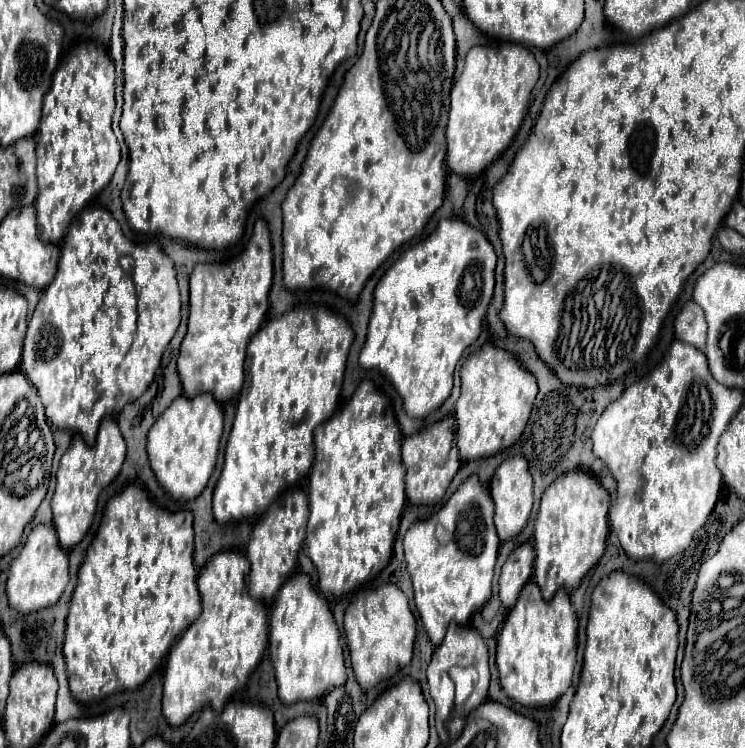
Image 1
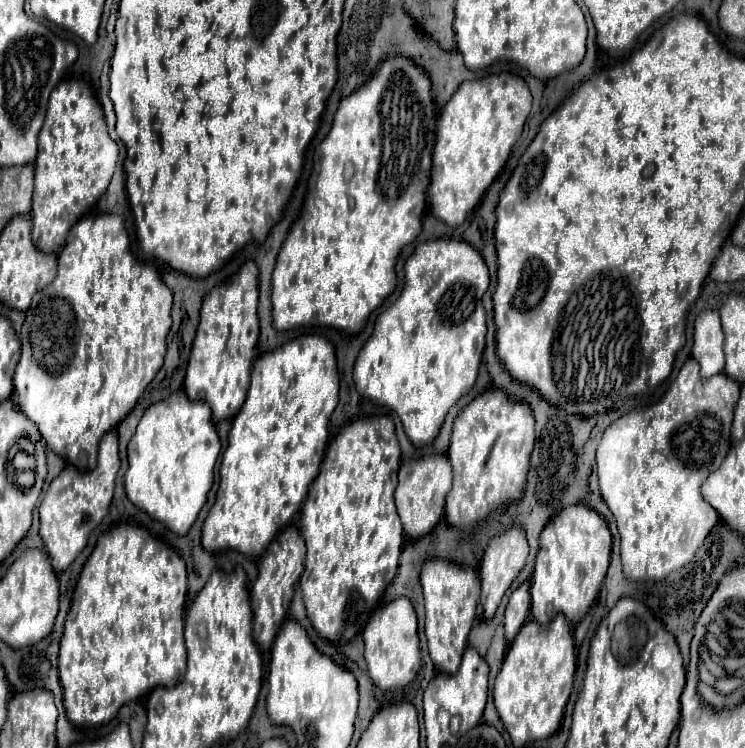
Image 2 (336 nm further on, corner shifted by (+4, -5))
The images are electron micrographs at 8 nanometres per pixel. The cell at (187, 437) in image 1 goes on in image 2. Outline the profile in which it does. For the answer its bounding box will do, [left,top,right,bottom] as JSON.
[126,390,220,536]

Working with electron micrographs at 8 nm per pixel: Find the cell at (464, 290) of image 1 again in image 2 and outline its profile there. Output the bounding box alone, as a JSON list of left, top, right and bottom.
[354,238,488,446]

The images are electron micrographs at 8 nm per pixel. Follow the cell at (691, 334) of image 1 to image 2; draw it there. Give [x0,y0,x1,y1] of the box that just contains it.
[692,310,724,378]

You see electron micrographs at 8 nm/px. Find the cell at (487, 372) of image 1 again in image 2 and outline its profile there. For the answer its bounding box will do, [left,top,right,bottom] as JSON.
[446,388,534,530]

